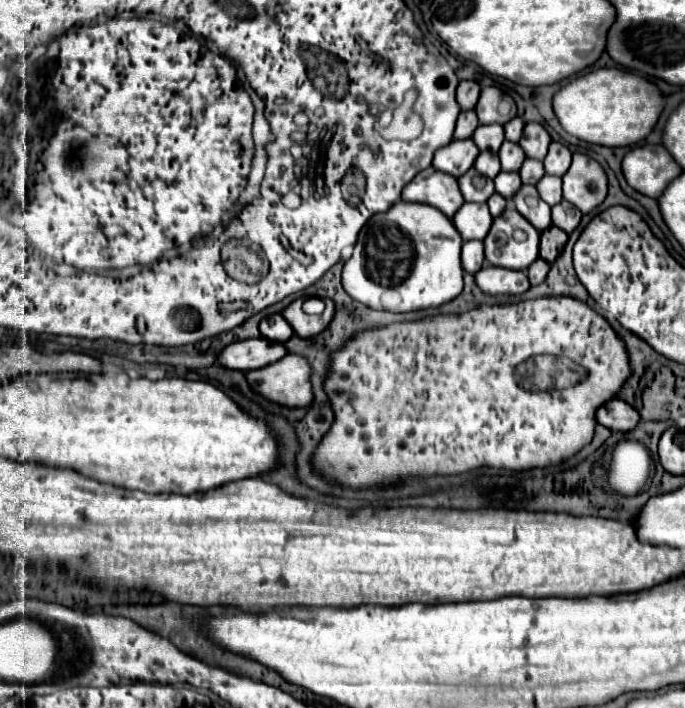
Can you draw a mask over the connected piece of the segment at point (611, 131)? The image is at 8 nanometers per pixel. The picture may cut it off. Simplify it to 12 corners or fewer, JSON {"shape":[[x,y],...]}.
{"shape":[[621,69],[573,77],[553,95],[561,127],[587,143],[633,145],[663,95]]}

